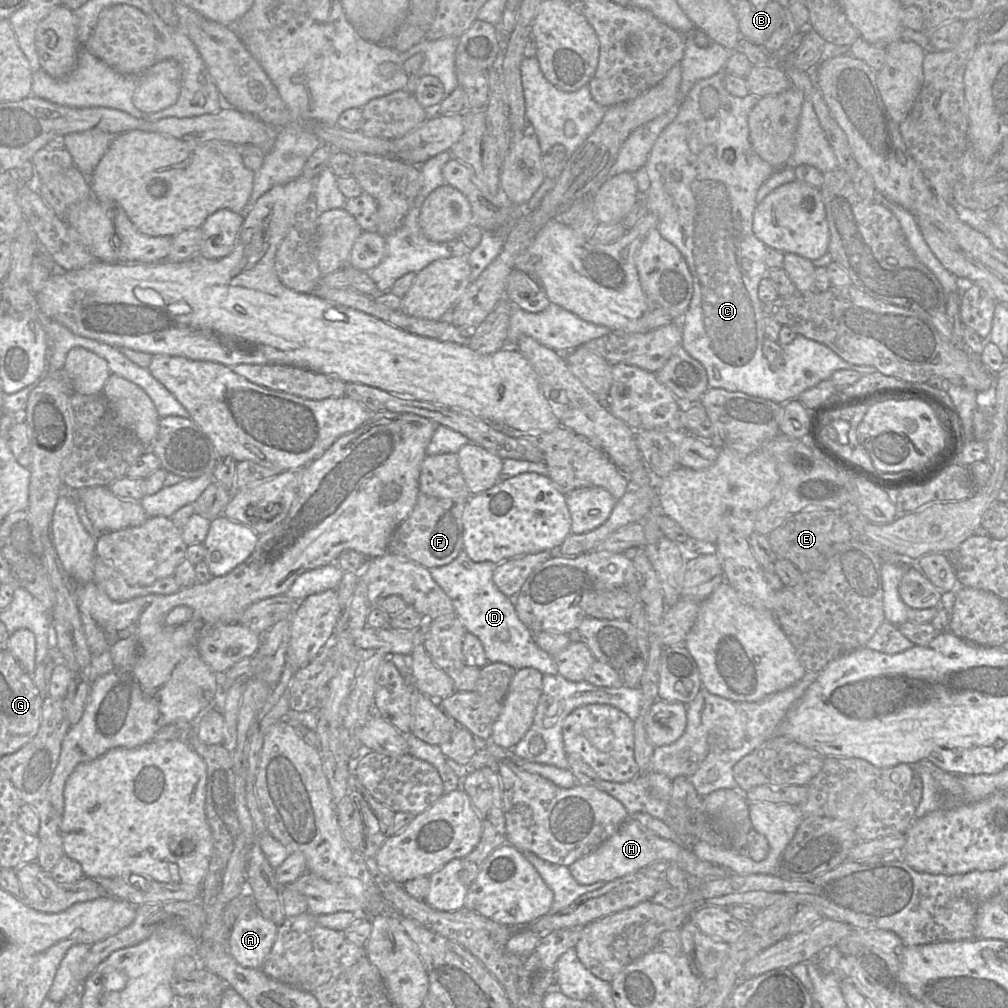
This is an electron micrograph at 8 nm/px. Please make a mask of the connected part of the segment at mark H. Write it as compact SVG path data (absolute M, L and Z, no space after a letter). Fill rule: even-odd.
M629 818L615 834L603 842L597 849L576 860L568 868L578 883L589 885L598 881L609 882L621 878L642 870L655 862L675 863L686 874L700 881L724 879L733 874L726 868L700 860L689 847L684 847L671 840L661 838L642 826L634 818Z

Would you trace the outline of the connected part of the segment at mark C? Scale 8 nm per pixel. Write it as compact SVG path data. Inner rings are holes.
M723 68L709 78L698 80L681 104L676 118L656 139L645 165L650 179L649 189L644 195L645 205L657 216L660 235L679 250L691 272L693 296L681 319L681 344L705 367L708 387L744 392L784 405L819 382L830 379L838 370L853 370L862 375L878 370L872 366L850 364L825 344L799 334L791 343L783 345L782 366L776 370L770 368L763 354L764 303L758 297L759 282L769 271L764 262L767 246L754 235L752 224L757 206L756 194L776 170L755 153L749 140L748 115L762 97L752 93L745 97L731 95L724 85L727 73ZM706 87L715 88L719 95L719 108L710 118L703 116L699 106L700 94ZM674 170L682 173L680 181L673 180Z

